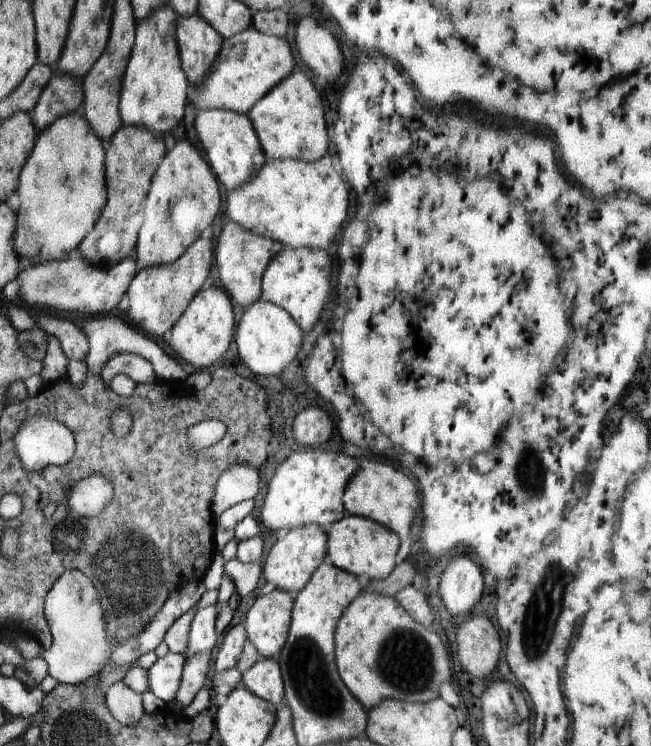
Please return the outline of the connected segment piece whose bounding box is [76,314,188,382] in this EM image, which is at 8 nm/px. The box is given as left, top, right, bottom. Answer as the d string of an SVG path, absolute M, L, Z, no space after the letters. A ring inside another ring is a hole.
M100 315L93 319L81 319L76 321L80 328L86 333L89 342L89 353L86 355L85 361L87 369L93 375L100 375L100 371L104 365L113 357L119 354L133 354L144 357L156 373L158 380L164 381L184 381L188 377L175 358L170 357L167 349L158 345L152 336L144 334L144 332L136 326L128 326L118 318L108 315Z

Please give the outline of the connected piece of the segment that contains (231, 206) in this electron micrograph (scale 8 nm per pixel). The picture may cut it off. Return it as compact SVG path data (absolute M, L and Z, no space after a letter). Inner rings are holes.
M330 156L306 162L271 159L254 178L232 189L226 200L226 214L232 222L264 238L293 249L308 247L334 250L330 246L348 212L348 190L342 176L334 170Z

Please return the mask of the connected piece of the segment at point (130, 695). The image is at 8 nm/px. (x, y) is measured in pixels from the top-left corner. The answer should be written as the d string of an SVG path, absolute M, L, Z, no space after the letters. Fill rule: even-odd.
M122 681L114 683L104 696L108 710L122 726L136 726L145 715L140 694L130 690Z

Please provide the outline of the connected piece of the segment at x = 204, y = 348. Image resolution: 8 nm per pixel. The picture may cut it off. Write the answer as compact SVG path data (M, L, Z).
M222 286L200 289L167 334L166 345L177 358L190 362L196 369L210 368L228 350L232 338L235 338L236 324L232 300Z

